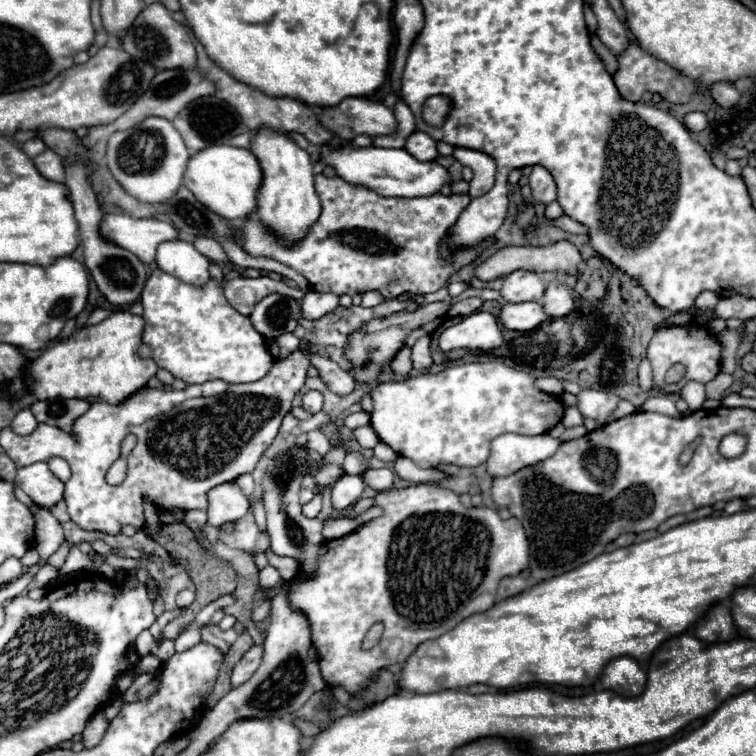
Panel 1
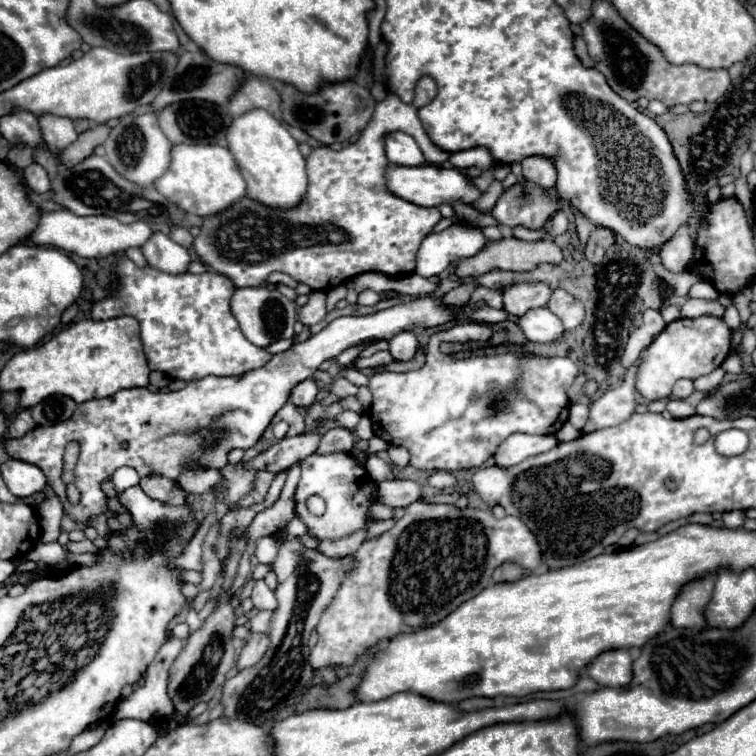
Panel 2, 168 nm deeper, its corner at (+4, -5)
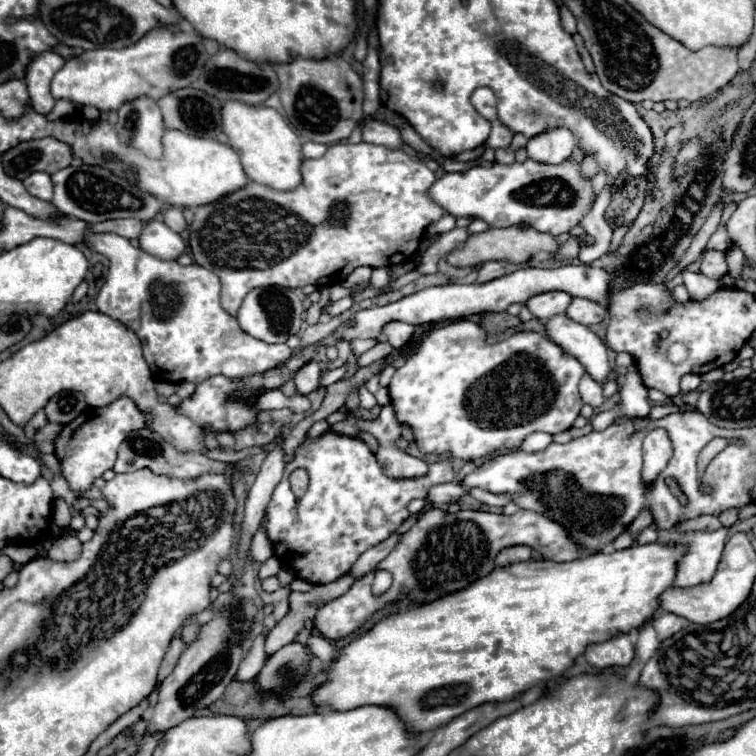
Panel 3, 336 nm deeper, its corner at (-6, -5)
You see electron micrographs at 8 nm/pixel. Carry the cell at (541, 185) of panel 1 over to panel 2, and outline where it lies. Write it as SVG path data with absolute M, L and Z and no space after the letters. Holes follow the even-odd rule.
M526 157L522 161L522 175L542 189L552 189L556 183L556 169L546 157Z

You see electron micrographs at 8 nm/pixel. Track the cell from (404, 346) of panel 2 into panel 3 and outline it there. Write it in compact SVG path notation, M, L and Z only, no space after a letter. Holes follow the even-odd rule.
M390 321L382 327L382 333L386 335L388 343L398 349L410 341L410 337L414 333L414 325L408 325L404 321Z

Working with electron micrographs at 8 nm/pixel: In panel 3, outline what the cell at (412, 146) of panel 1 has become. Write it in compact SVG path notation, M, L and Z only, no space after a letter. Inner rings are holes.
M376 119L364 121L362 141L384 145L384 147L390 147L390 149L400 149L402 147L400 131L396 127L392 127L392 125L386 125L386 123L376 121Z

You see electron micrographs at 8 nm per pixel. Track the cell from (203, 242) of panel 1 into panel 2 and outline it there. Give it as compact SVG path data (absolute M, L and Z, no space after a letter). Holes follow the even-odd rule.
M176 227L176 229L172 229L170 237L172 237L178 245L182 245L182 247L186 247L186 249L190 249L190 247L192 247L192 241L194 241L192 233L190 233L186 227Z

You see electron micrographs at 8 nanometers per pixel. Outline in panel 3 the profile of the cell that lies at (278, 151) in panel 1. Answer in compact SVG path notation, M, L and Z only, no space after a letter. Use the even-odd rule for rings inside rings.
M242 101L222 103L222 131L228 137L228 145L238 153L246 175L272 189L288 191L300 185L302 165L302 141L284 121L284 117L266 105L246 105Z

